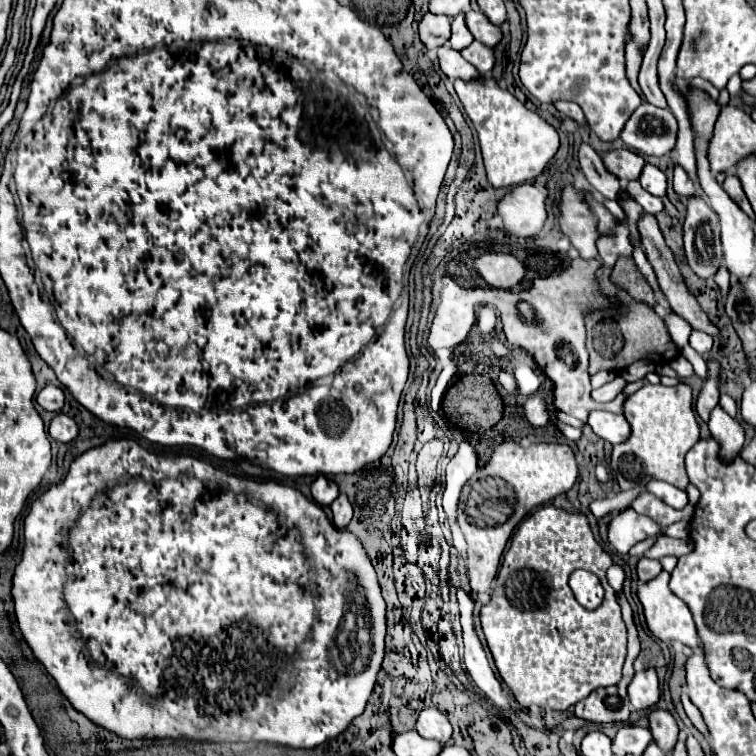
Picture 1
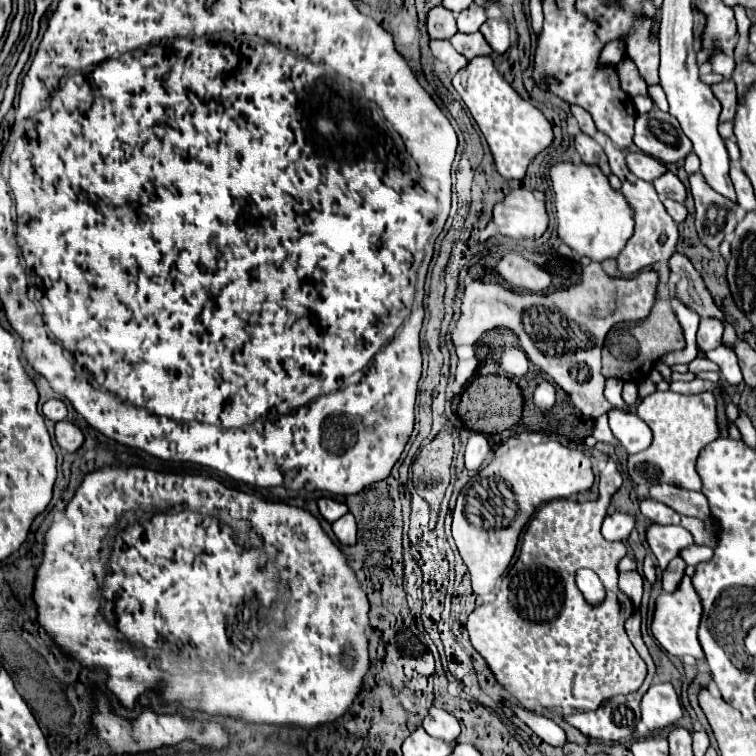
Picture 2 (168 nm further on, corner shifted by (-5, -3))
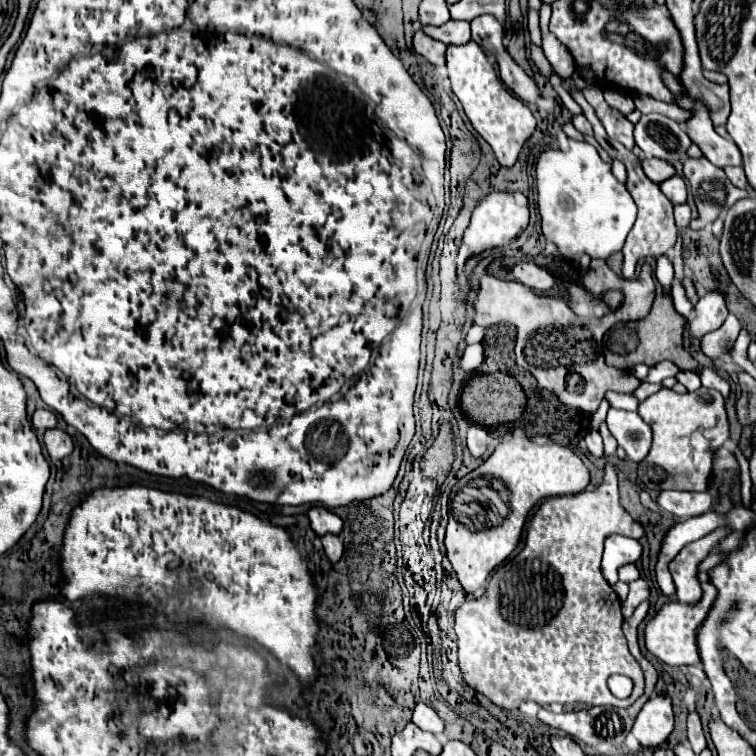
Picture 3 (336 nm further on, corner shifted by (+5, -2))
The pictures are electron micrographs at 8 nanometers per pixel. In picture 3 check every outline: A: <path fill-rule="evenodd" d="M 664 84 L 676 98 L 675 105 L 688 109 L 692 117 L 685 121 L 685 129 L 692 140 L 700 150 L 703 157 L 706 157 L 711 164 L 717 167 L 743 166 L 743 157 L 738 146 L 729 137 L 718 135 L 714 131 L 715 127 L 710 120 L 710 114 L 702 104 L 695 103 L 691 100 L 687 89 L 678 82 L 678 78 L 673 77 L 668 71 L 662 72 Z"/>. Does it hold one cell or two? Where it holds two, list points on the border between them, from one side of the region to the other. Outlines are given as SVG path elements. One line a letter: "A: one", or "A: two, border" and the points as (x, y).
A: one

